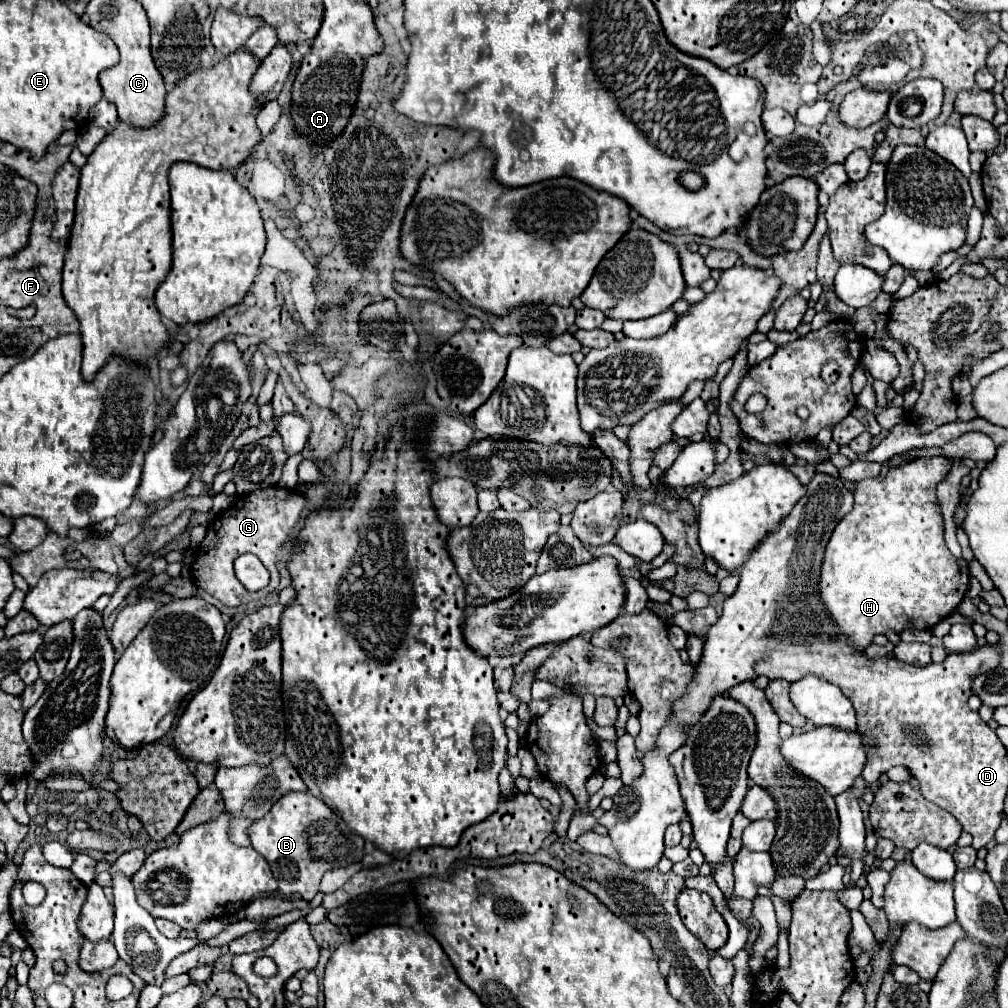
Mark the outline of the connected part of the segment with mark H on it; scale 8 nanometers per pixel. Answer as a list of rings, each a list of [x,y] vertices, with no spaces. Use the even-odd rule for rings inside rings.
[[[924,456],[890,468],[884,480],[868,478],[856,484],[854,508],[838,522],[826,546],[820,574],[822,602],[852,644],[866,648],[876,634],[886,634],[888,628],[896,632],[906,628],[934,628],[962,602],[968,590],[970,570],[966,560],[954,558],[944,544],[944,518],[936,498],[936,486],[946,478],[950,466],[952,462],[944,456]]]

